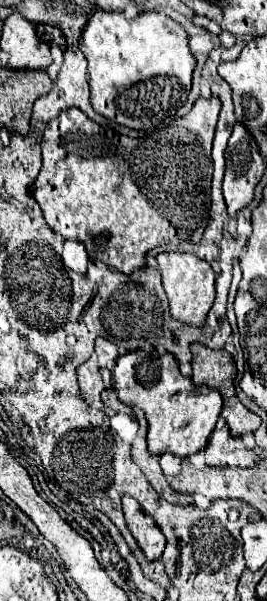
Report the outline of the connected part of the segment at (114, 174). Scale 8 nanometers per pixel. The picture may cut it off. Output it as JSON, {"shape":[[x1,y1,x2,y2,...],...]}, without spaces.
{"shape":[[198,97,194,107,190,109,190,113,186,113,184,117,176,119,170,127,154,133,154,135,146,135,146,137,138,137,138,139,130,139,124,135,114,133,110,127,102,127,98,123,94,123,92,119,88,119,80,109,72,107,64,113,60,113,56,119,52,119,44,131,42,137,42,171,36,177,34,183,34,197,42,207,44,219,50,225,50,229,54,229,56,233,64,235,66,239,76,239,82,241,86,245,86,251,90,255,90,259,94,261,104,261,106,265,114,267,120,273,132,273,136,267,140,267,140,261,144,259,148,249,154,247,162,247,172,243,174,239,178,241,190,241,190,243,200,243,202,233,208,225,210,219,210,199,208,199,208,191,212,187,212,139,214,139,214,129,216,129,216,121,218,121,218,113,220,113,220,99,218,97]]}

